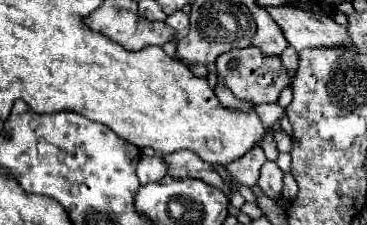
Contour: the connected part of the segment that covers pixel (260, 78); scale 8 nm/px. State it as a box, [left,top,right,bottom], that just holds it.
[216,47,290,105]

